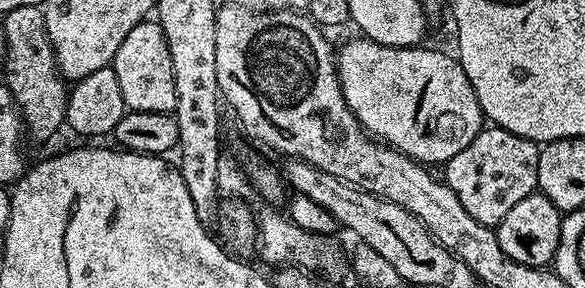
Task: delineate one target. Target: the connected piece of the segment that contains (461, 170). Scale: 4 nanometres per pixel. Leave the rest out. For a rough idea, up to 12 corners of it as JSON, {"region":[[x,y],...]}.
{"region":[[485,126],[442,179],[495,229],[537,191],[541,145]]}

